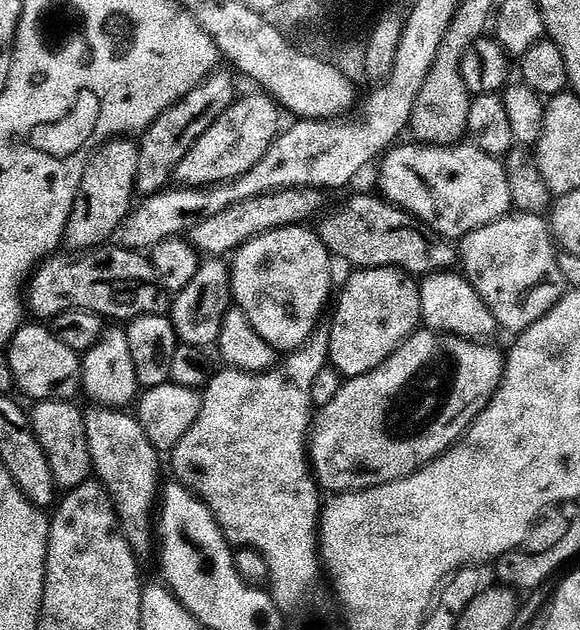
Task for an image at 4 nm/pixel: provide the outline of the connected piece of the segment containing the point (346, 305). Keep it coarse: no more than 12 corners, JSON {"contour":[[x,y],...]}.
{"contour":[[356,269],[340,293],[328,361],[374,371],[417,332],[420,287]]}

